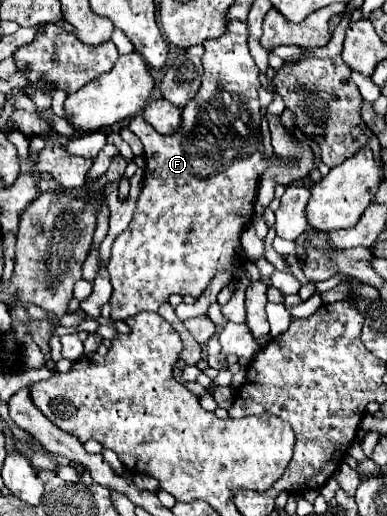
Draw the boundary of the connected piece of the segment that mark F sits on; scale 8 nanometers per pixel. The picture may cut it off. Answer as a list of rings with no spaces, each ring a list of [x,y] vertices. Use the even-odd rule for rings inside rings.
[[[228,22],[228,30],[220,38],[204,42],[204,48],[202,86],[194,102],[184,106],[178,132],[162,138],[146,138],[146,122],[140,114],[134,116],[128,124],[128,128],[144,144],[146,168],[134,218],[130,226],[120,236],[116,236],[108,262],[110,282],[114,288],[110,298],[114,320],[126,320],[128,316],[134,316],[142,310],[156,312],[170,294],[188,294],[198,298],[218,272],[236,276],[236,270],[240,268],[240,264],[234,262],[234,256],[240,256],[240,236],[254,214],[258,178],[266,166],[274,164],[274,158],[270,162],[262,160],[262,144],[258,132],[262,120],[258,102],[258,90],[262,88],[258,80],[260,72],[248,50],[248,22]],[[222,90],[242,98],[214,98],[214,94]]]

